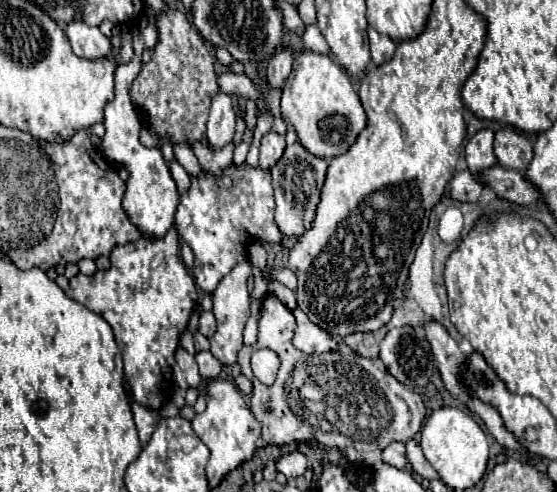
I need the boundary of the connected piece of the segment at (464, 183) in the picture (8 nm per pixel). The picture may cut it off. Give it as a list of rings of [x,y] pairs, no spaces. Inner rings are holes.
[[[470,170],[456,172],[454,178],[448,182],[446,194],[456,202],[476,202],[476,198],[482,192],[482,184],[478,176],[474,176]]]

